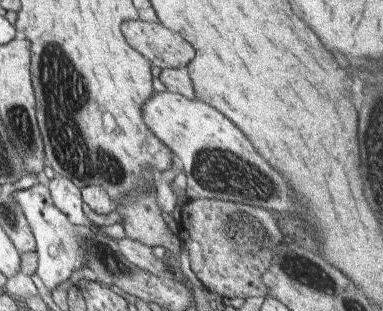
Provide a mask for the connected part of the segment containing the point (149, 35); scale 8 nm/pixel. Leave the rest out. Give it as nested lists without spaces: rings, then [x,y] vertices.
[[[126,20],[121,30],[129,46],[159,68],[187,67],[189,61],[194,59],[195,49],[189,42],[160,22]]]

